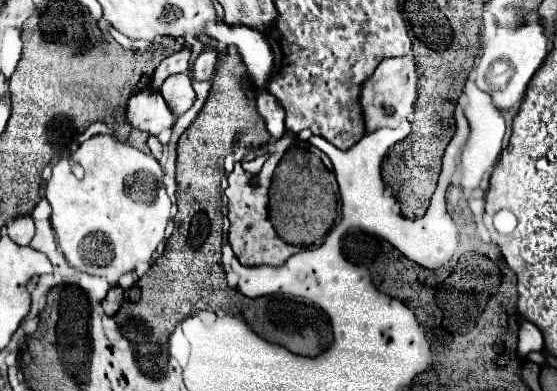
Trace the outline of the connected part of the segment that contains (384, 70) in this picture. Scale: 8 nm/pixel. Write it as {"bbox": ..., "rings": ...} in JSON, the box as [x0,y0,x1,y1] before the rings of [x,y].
{"bbox":[361,55,419,131],"rings":[[[413,55],[405,57],[393,57],[379,63],[375,73],[365,81],[361,91],[361,107],[363,107],[363,119],[367,131],[377,131],[381,127],[399,127],[403,119],[411,121],[419,91],[419,77],[415,71]]]}

